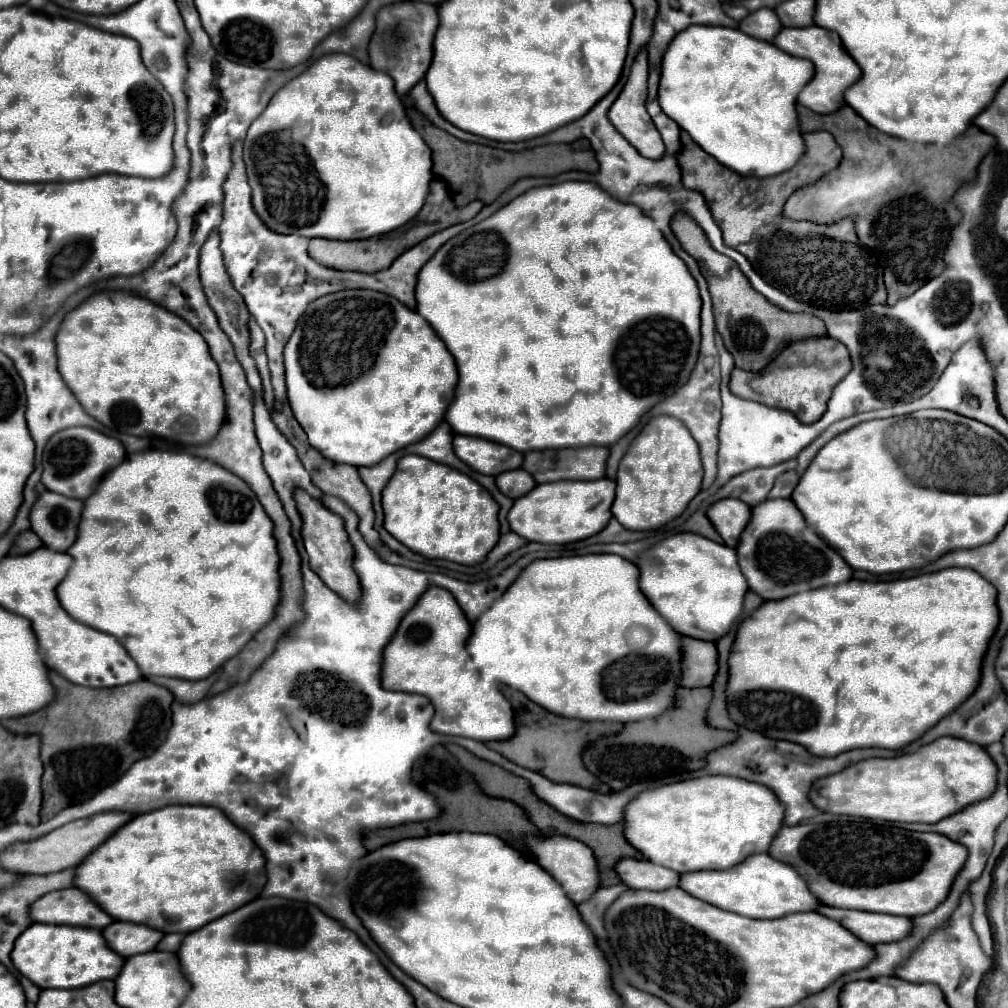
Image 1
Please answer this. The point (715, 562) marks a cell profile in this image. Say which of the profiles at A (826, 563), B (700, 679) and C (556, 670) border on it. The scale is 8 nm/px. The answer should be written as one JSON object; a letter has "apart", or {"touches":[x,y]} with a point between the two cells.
{"A":{"touches":[740,570]},"B":{"touches":[699,639]},"C":{"touches":[652,604]}}

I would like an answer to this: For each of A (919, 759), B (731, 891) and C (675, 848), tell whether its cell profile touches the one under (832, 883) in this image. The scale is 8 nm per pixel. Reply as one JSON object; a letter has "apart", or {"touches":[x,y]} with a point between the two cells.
{"A":{"touches":[867,818]},"B":{"touches":[801,874]},"C":{"touches":[774,838]}}

